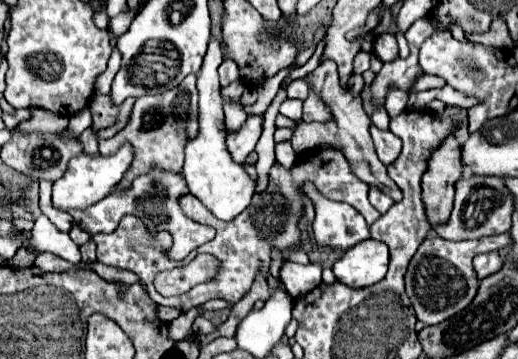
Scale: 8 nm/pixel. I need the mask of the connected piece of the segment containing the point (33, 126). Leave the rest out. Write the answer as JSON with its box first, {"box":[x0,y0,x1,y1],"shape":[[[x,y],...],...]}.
{"box":[18,108,68,132],"shape":[[[38,108],[38,112],[34,112],[32,120],[22,122],[18,126],[18,130],[24,132],[62,132],[68,126],[68,118],[62,118],[54,112],[46,112],[42,108]]]}

